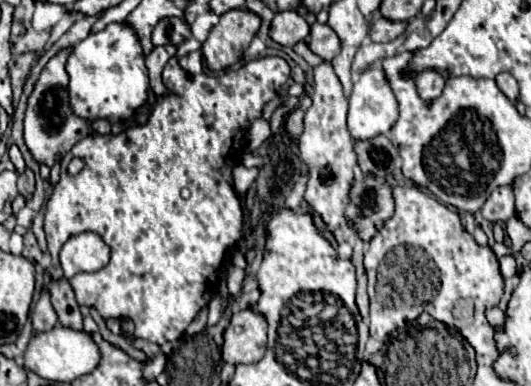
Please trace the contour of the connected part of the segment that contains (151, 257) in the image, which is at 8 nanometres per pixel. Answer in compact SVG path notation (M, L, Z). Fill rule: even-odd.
M276 56L252 60L240 70L224 76L194 74L192 78L180 68L176 58L170 58L162 72L168 96L158 98L158 104L144 126L128 128L120 136L86 136L64 154L62 174L46 204L44 216L48 250L52 254L52 264L48 268L50 276L54 280L62 278L58 262L62 244L70 236L80 234L80 230L92 230L102 236L112 254L108 266L102 270L70 278L78 304L96 308L104 320L134 320L134 338L144 338L156 344L164 344L164 338L168 342L178 340L200 308L208 306L212 300L212 294L218 290L218 268L224 254L242 236L242 204L232 186L232 168L240 162L244 152L250 120L262 116L264 104L276 98L276 90L288 80L288 76L290 66ZM74 156L80 156L86 162L78 176L70 176L66 170Z

